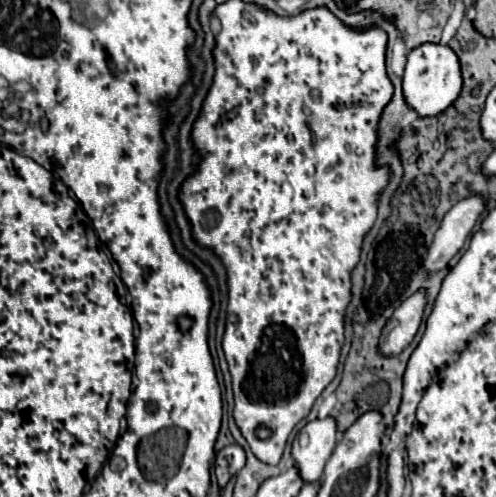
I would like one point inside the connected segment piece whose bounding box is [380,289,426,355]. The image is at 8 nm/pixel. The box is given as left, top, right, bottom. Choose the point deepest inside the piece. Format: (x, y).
(400, 330)

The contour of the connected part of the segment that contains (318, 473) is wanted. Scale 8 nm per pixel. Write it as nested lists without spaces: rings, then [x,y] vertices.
[[[334,417],[308,421],[300,429],[298,437],[294,439],[292,455],[304,481],[320,481],[326,461],[336,447],[336,431],[338,429],[334,425]]]

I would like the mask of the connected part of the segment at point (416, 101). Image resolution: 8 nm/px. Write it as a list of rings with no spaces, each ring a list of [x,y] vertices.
[[[422,43],[414,47],[406,61],[402,89],[408,105],[420,117],[442,113],[454,103],[454,99],[460,95],[462,89],[462,73],[460,73],[460,61],[456,53],[450,47],[436,45],[436,43]]]

